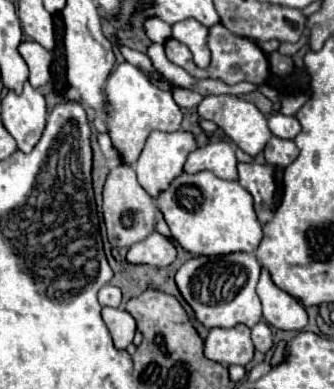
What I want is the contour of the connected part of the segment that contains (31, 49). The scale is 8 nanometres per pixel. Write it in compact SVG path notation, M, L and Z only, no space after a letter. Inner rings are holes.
M23 42L19 46L21 56L25 58L27 66L29 66L29 82L33 88L41 88L51 80L51 58L52 52L45 50L41 44L37 42Z

